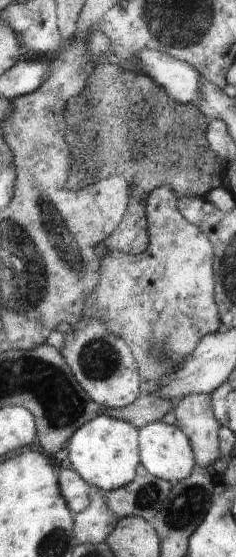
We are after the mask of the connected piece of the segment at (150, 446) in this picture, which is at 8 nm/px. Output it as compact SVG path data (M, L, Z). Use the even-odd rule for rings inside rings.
M153 422L140 431L141 468L146 469L154 477L176 483L186 480L194 472L194 452L186 434L178 427Z

